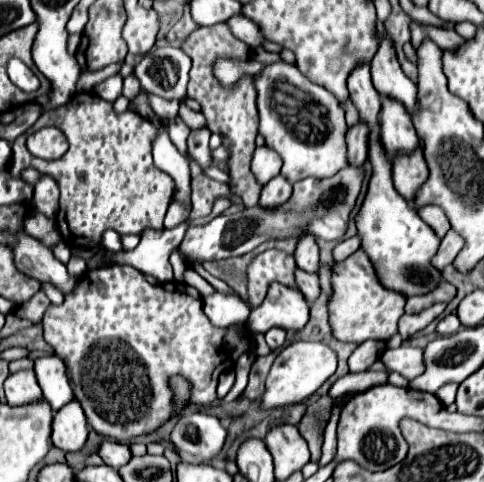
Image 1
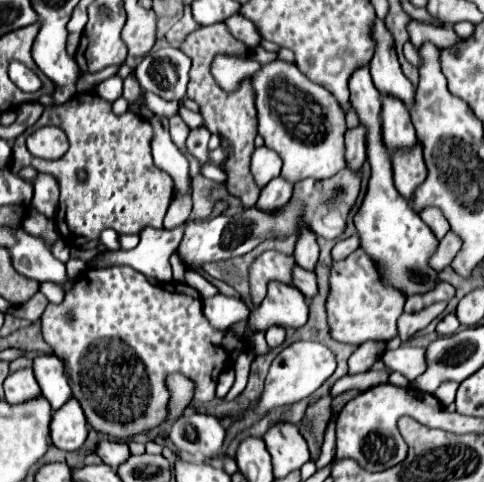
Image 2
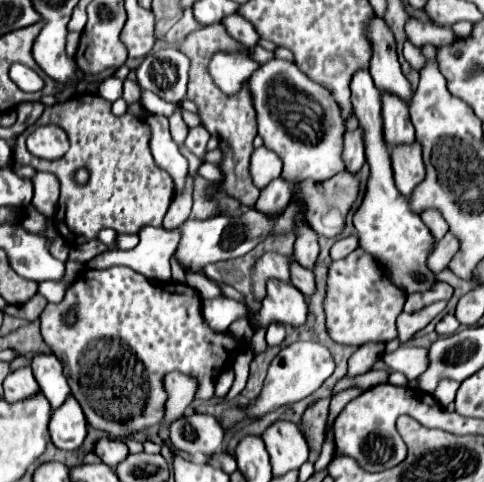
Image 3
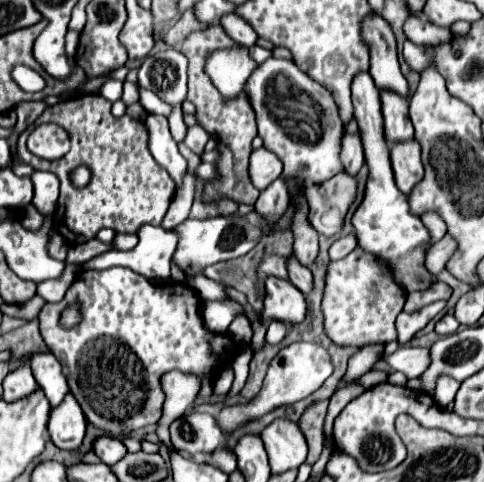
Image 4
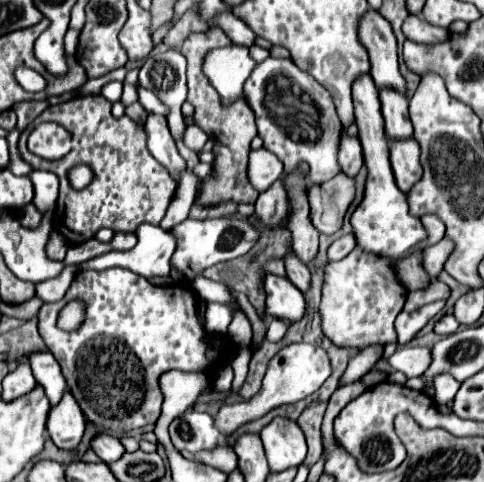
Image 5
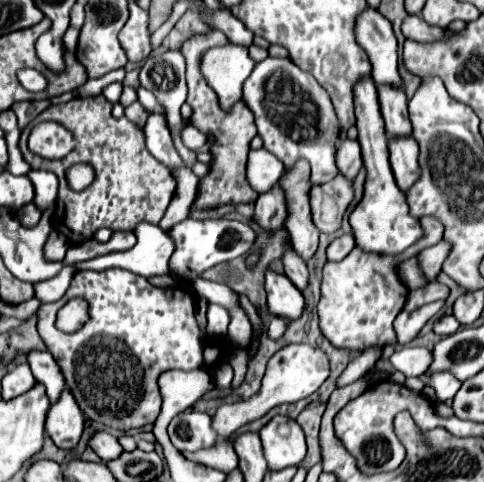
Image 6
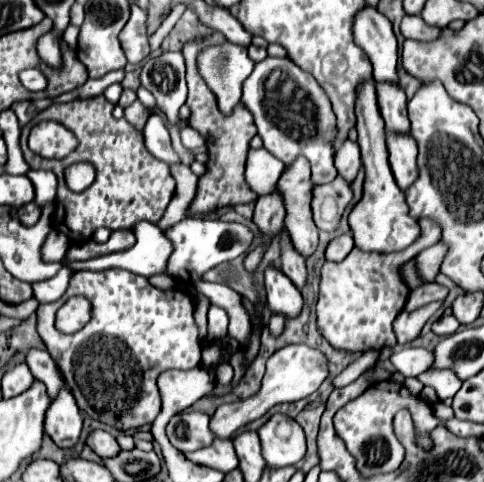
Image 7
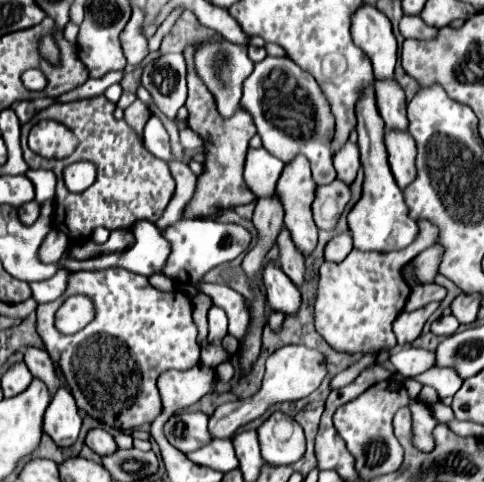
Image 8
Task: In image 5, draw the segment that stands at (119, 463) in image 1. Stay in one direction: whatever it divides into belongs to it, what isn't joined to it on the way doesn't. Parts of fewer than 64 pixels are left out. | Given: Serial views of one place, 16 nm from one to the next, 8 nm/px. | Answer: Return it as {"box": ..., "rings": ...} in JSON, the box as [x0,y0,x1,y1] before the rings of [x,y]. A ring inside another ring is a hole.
{"box":[92,434,126,464],"rings":[[[102,434],[102,436],[96,436],[92,440],[92,450],[100,456],[102,462],[106,464],[112,464],[116,460],[120,460],[124,454],[126,454],[126,448],[122,446],[122,442],[112,436],[112,434]]]}

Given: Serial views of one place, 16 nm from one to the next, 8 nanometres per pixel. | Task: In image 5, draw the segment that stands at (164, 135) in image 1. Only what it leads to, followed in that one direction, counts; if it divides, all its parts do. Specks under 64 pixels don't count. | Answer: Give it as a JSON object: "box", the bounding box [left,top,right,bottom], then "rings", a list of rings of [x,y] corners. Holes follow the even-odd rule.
{"box":[144,114,186,182],"rings":[[[150,114],[144,126],[146,126],[146,132],[148,132],[150,154],[156,160],[160,160],[160,164],[174,176],[176,182],[180,182],[180,174],[186,170],[186,160],[176,150],[176,142],[170,136],[166,118],[158,116],[158,114]]]}

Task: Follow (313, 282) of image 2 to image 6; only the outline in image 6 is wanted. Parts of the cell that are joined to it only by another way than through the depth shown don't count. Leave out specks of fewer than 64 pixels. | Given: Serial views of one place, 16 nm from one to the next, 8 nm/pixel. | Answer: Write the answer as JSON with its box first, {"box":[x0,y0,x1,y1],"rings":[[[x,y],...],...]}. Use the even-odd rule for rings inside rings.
{"box":[282,248,308,290],"rings":[[[288,248],[286,254],[282,256],[282,262],[284,262],[284,270],[286,270],[286,276],[292,280],[292,284],[298,288],[298,290],[306,290],[308,288],[308,268],[306,264],[300,260],[300,256]]]}

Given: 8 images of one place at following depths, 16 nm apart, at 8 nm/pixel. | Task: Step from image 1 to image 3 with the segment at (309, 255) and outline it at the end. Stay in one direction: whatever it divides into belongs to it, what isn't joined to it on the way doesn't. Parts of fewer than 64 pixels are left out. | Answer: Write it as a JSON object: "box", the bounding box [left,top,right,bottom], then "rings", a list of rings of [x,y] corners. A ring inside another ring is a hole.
{"box":[294,224,318,270],"rings":[[[300,224],[300,228],[296,228],[294,260],[308,270],[312,270],[318,260],[318,236],[316,236],[316,232],[308,232],[308,228],[304,228],[304,224]]]}

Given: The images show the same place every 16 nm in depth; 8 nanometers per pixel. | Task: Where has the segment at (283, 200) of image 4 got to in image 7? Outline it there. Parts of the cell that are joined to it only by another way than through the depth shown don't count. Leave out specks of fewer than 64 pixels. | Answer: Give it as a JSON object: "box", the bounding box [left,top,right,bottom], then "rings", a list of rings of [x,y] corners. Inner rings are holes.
{"box":[252,188,286,238],"rings":[[[278,188],[256,200],[256,210],[252,220],[266,234],[266,238],[272,238],[278,230],[284,228],[284,216],[286,216],[284,198]]]}

